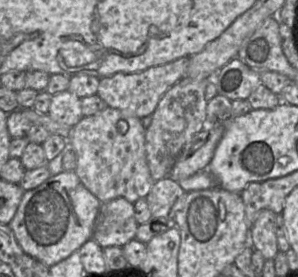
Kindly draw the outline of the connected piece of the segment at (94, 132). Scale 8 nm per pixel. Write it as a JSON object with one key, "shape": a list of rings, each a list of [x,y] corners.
{"shape":[[[108,106],[70,128],[67,141],[76,154],[74,172],[101,203],[125,198],[134,204],[148,195],[154,181],[146,159],[145,131],[146,121]]]}

